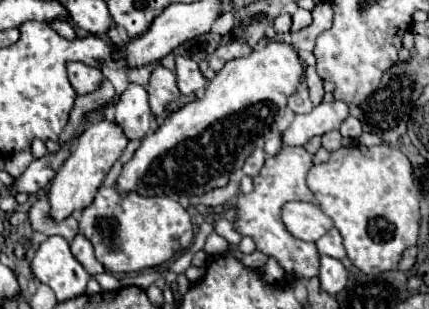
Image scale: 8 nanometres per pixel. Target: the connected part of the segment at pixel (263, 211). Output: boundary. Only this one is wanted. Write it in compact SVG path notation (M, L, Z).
M285 145L279 155L267 157L261 173L253 179L255 189L249 195L239 193L237 197L239 217L233 223L233 227L241 235L247 235L255 241L257 251L263 251L265 255L275 257L279 265L287 273L295 273L297 279L311 279L319 273L319 251L315 243L301 241L285 229L281 221L281 207L295 199L313 199L309 187L305 185L305 175L313 165L311 161L313 161L313 155L307 155L303 147L291 147L291 145Z

